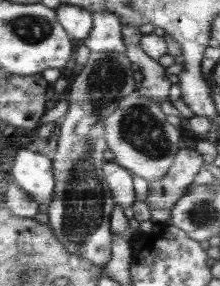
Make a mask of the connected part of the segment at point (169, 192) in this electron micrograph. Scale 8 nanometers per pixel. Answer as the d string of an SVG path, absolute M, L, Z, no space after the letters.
M181 148L170 171L163 179L150 182L145 203L149 209L171 211L176 203L185 196L194 178L203 169L203 159L195 148Z

